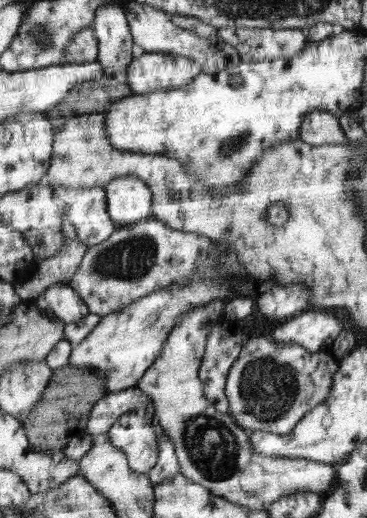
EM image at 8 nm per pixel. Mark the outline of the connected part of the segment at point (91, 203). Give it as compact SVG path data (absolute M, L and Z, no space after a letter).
M51 187L64 206L62 217L76 230L87 247L102 244L113 235L115 223L108 211L108 198L102 187L72 189Z

